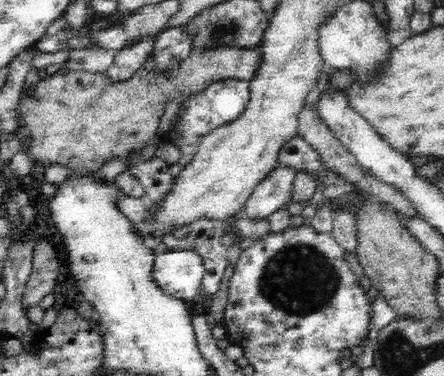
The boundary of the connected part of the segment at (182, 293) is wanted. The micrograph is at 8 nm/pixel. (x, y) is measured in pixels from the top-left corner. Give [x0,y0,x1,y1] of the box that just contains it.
[153,250,205,304]

